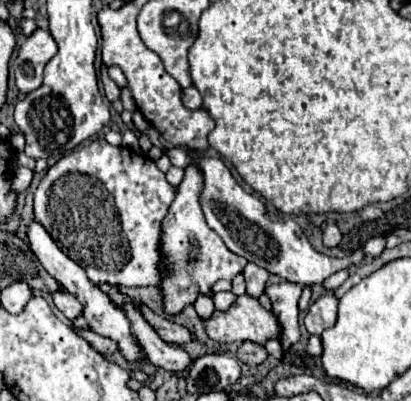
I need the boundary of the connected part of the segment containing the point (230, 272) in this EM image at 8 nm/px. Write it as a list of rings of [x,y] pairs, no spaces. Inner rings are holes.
[[[188,166],[186,176],[176,190],[176,198],[162,222],[162,238],[160,238],[160,252],[162,252],[162,282],[160,290],[160,304],[166,314],[180,314],[188,304],[194,304],[200,294],[214,296],[212,286],[220,280],[232,280],[240,274],[246,266],[246,258],[232,254],[220,236],[208,228],[204,222],[204,214],[200,210],[200,196],[202,190],[202,174],[198,168]]]

